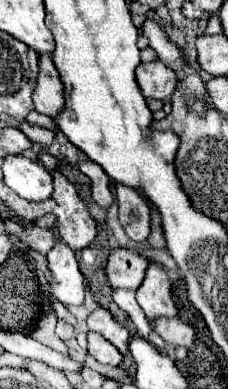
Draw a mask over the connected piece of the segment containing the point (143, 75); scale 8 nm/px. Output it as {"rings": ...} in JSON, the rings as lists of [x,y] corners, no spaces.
{"rings":[[[155,60],[137,66],[137,82],[145,98],[159,98],[163,102],[169,102],[171,94],[177,88],[177,74],[161,60]]]}

